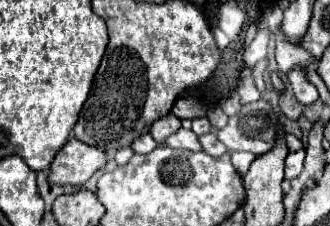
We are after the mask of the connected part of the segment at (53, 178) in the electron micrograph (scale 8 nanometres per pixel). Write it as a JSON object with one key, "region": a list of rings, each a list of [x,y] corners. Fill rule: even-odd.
{"region":[[[69,138],[67,144],[57,152],[57,156],[51,162],[49,182],[59,186],[83,184],[103,166],[105,166],[103,150],[79,144],[79,140]]]}

